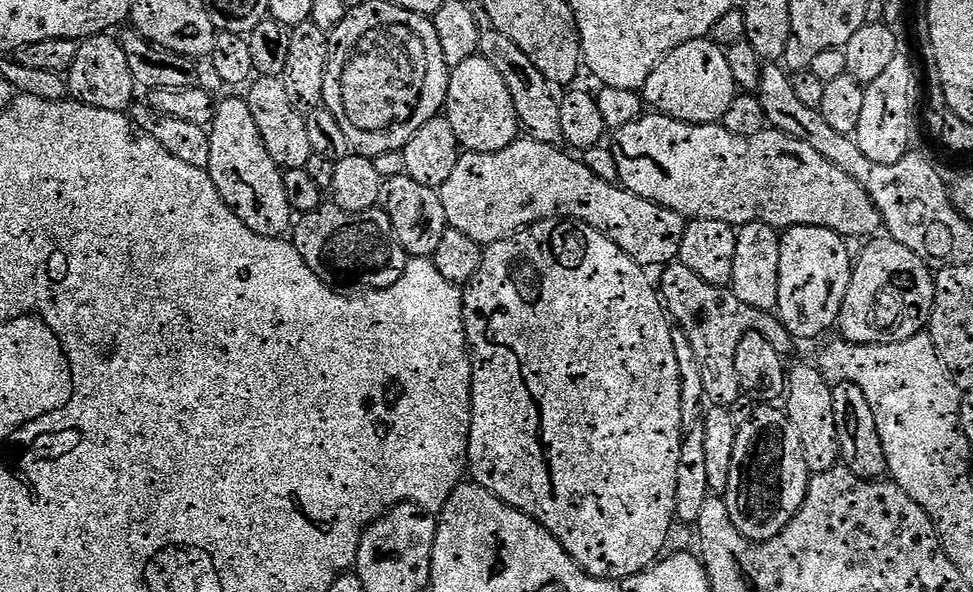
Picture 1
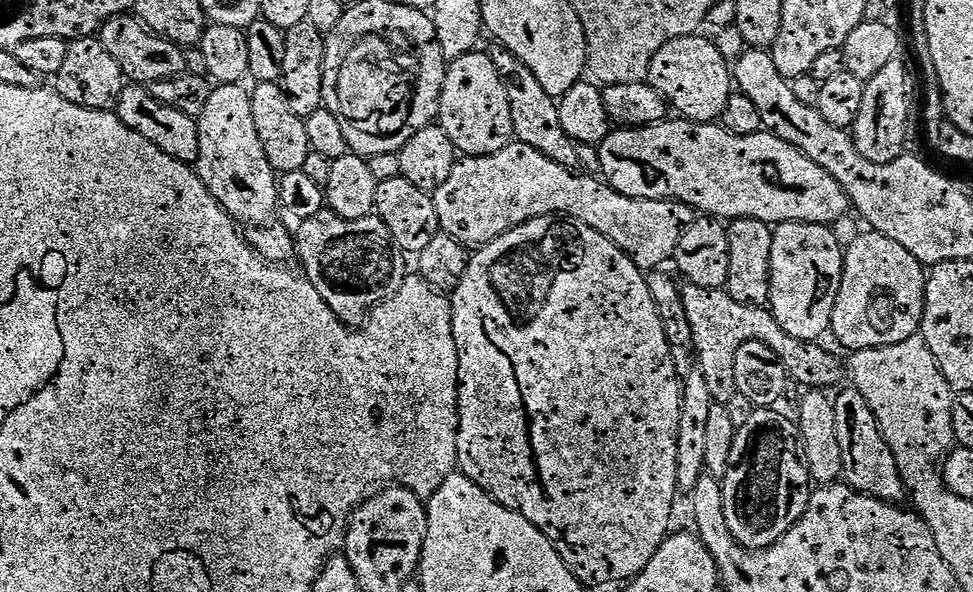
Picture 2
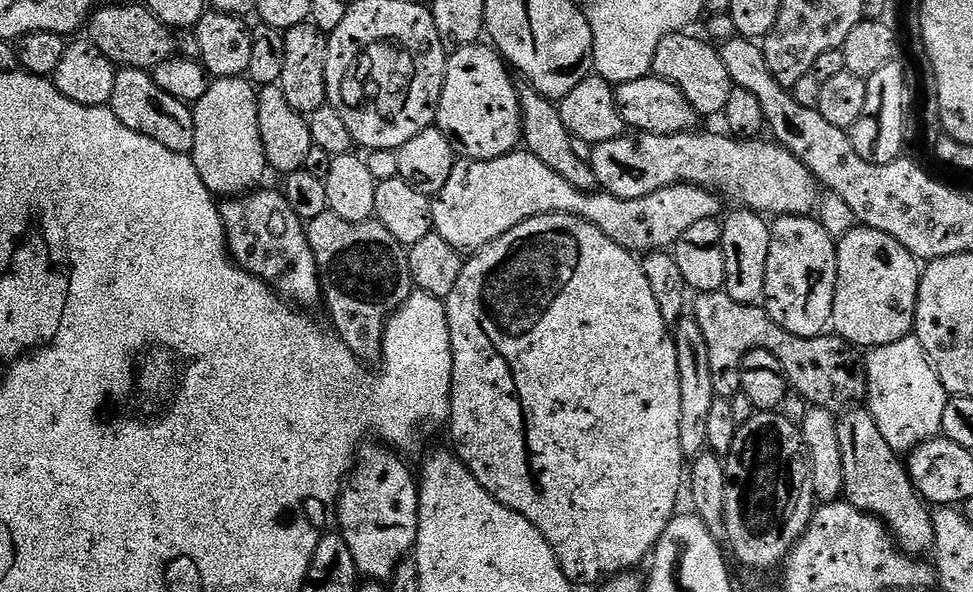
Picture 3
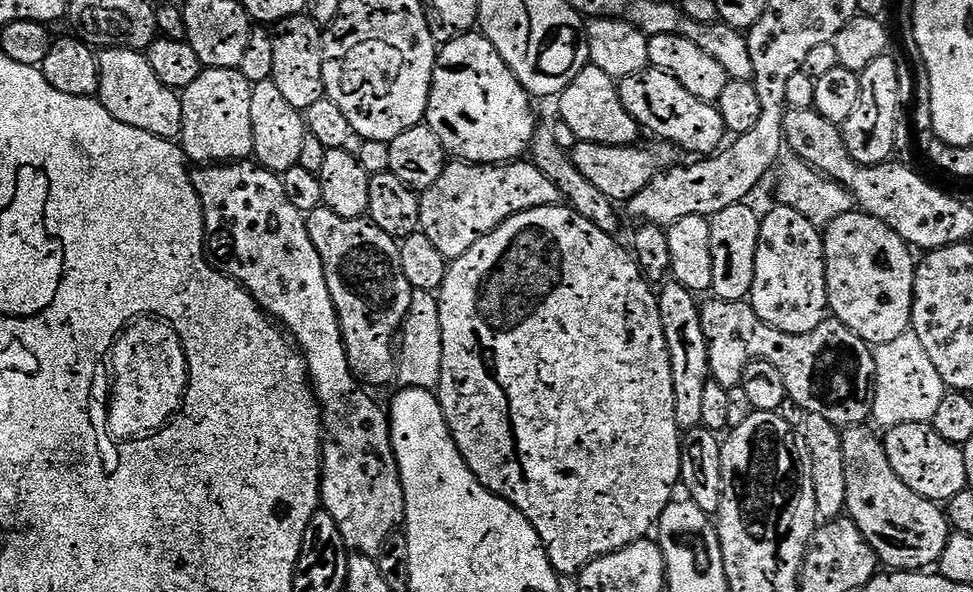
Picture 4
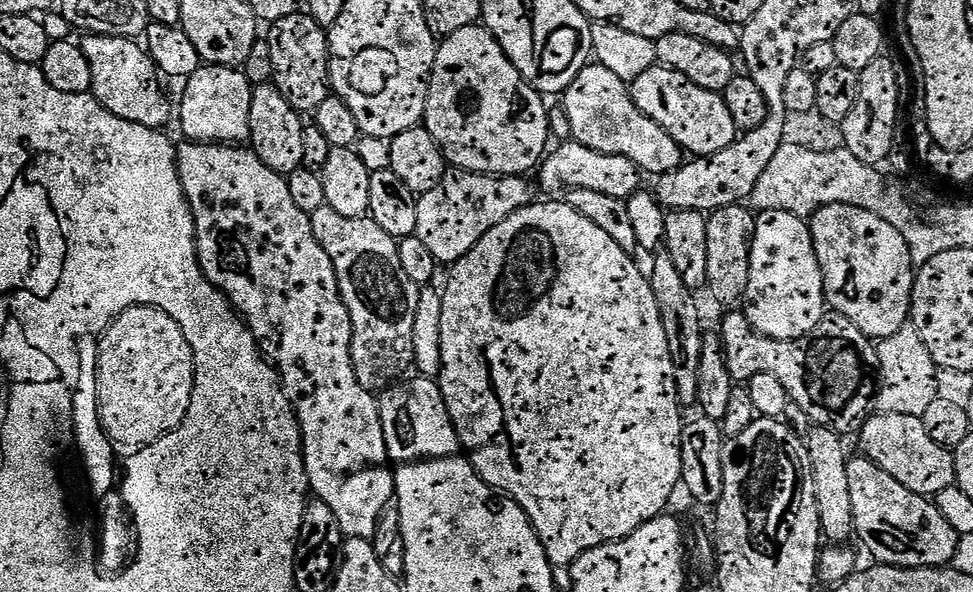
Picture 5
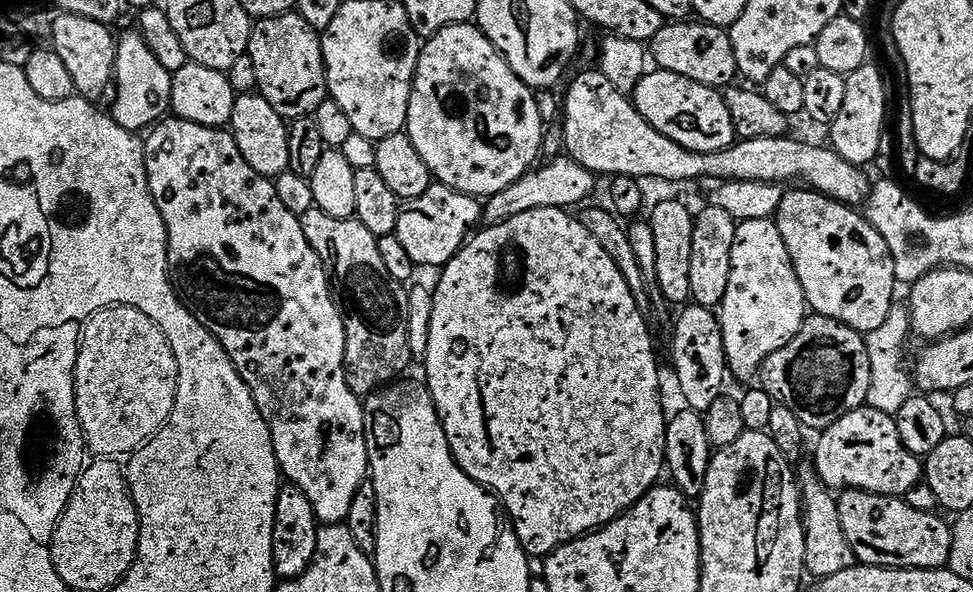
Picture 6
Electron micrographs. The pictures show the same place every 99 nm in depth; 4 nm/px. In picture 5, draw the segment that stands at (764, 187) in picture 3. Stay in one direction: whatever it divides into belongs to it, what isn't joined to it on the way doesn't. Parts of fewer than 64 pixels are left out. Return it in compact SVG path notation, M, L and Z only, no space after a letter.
M575 142L567 143L560 144L557 148L555 145L539 165L538 173L540 172L542 191L552 192L548 194L560 194L556 192L563 193L565 190L581 188L582 190L598 191L600 194L610 195L612 198L625 201L636 192L641 191L642 173L634 162L630 162L630 158L602 154L598 150L590 150Z

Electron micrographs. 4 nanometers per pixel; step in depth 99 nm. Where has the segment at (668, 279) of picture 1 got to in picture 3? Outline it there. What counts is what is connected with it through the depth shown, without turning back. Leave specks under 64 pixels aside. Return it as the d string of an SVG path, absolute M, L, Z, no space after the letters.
M724 290L701 292L695 297L694 319L701 327L709 350L710 375L715 395L722 400L732 400L734 377L740 367L740 359L750 350L766 350L782 362L782 370L789 385L796 388L809 401L809 405L826 408L836 414L855 400L863 401L868 394L868 374L861 353L853 345L835 334L821 334L814 338L802 338L782 330L778 322L768 317L763 307L732 301Z

